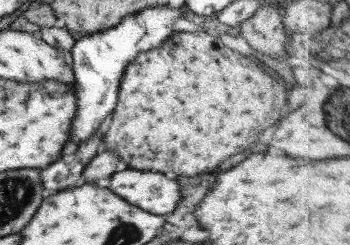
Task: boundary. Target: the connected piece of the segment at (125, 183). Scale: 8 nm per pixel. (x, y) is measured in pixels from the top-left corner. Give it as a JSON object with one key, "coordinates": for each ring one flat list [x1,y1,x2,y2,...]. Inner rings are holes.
{"coordinates":[[115,172,109,178,107,188,129,204,135,204,137,208,151,214,167,214,175,208,175,202,179,200,175,180,167,180,157,172]]}

